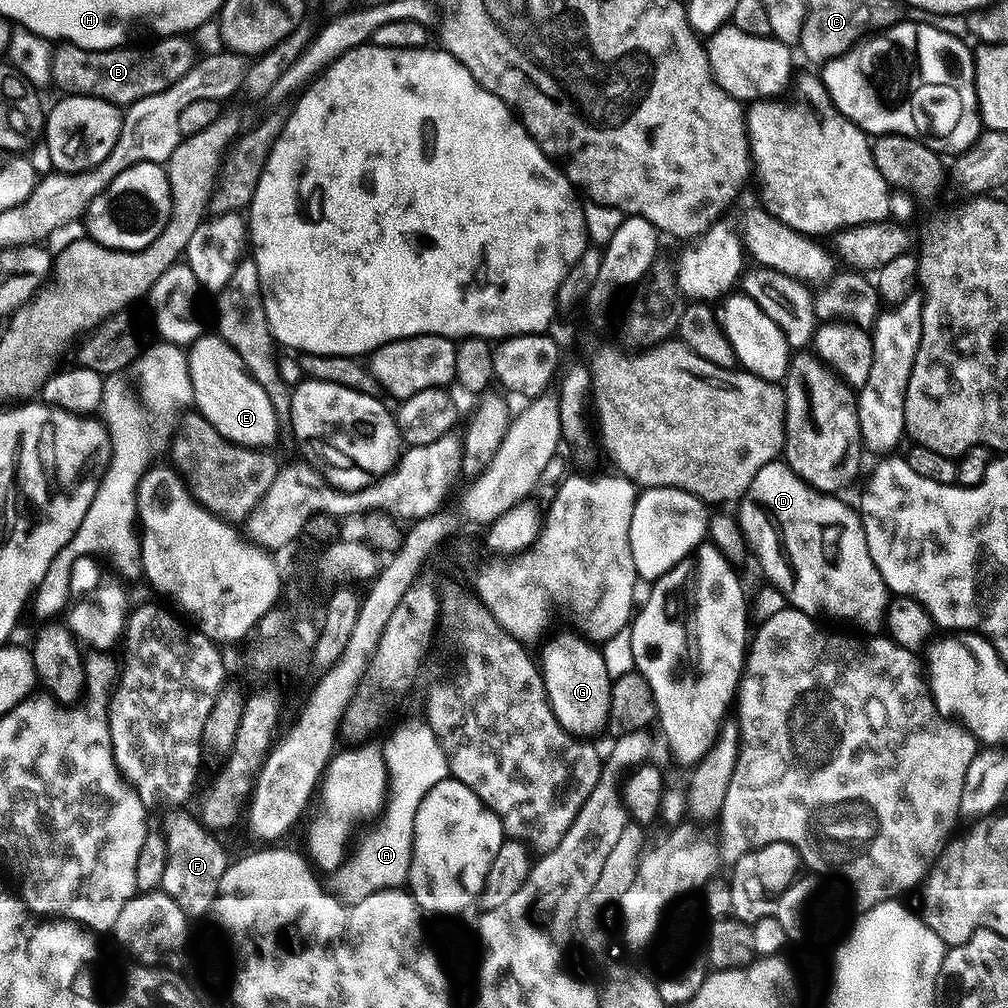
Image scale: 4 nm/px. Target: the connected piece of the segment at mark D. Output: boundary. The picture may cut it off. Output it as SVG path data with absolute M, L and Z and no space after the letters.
M777 458L754 474L747 496L738 501L738 519L749 549L760 558L760 564L768 575L767 583L783 593L791 607L813 618L829 616L832 620L845 620L848 624L868 628L860 630L876 630L881 627L890 593L882 574L878 574L878 566L874 566L874 558L870 558L859 511L840 499L844 498L809 487L783 459Z

